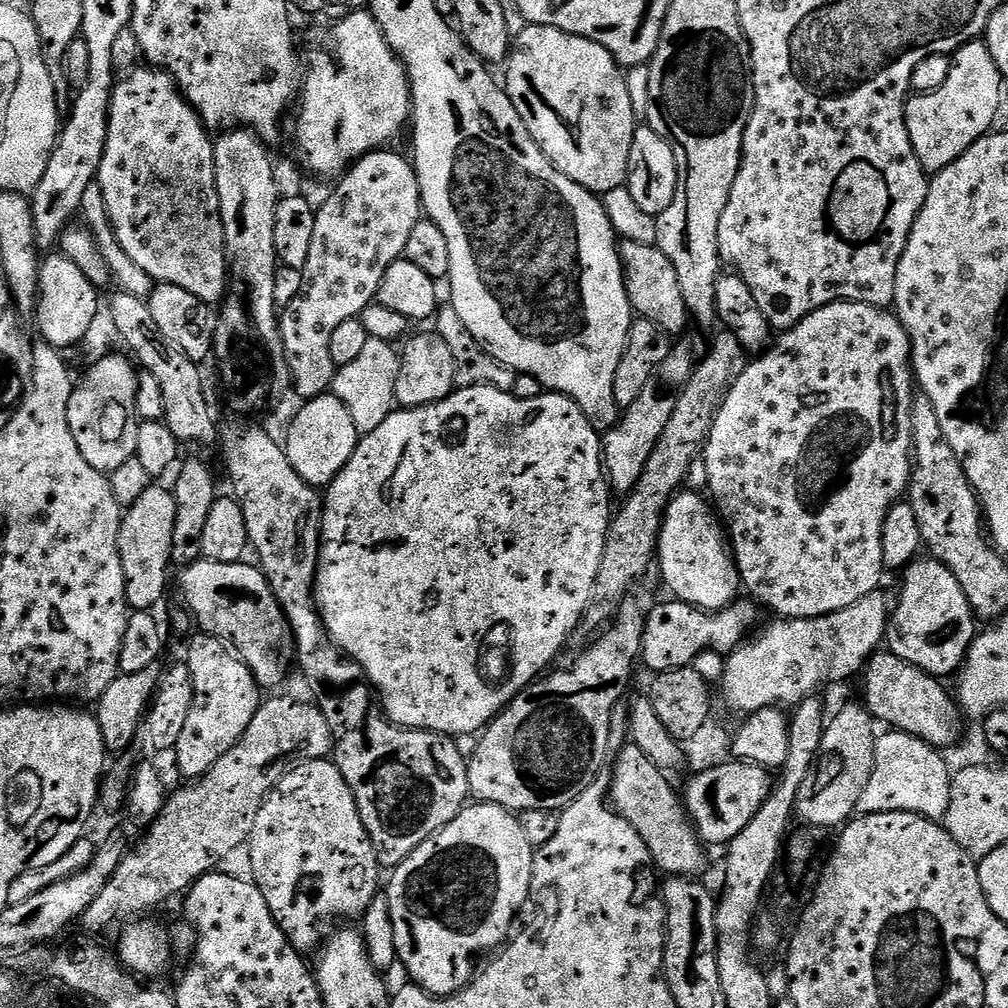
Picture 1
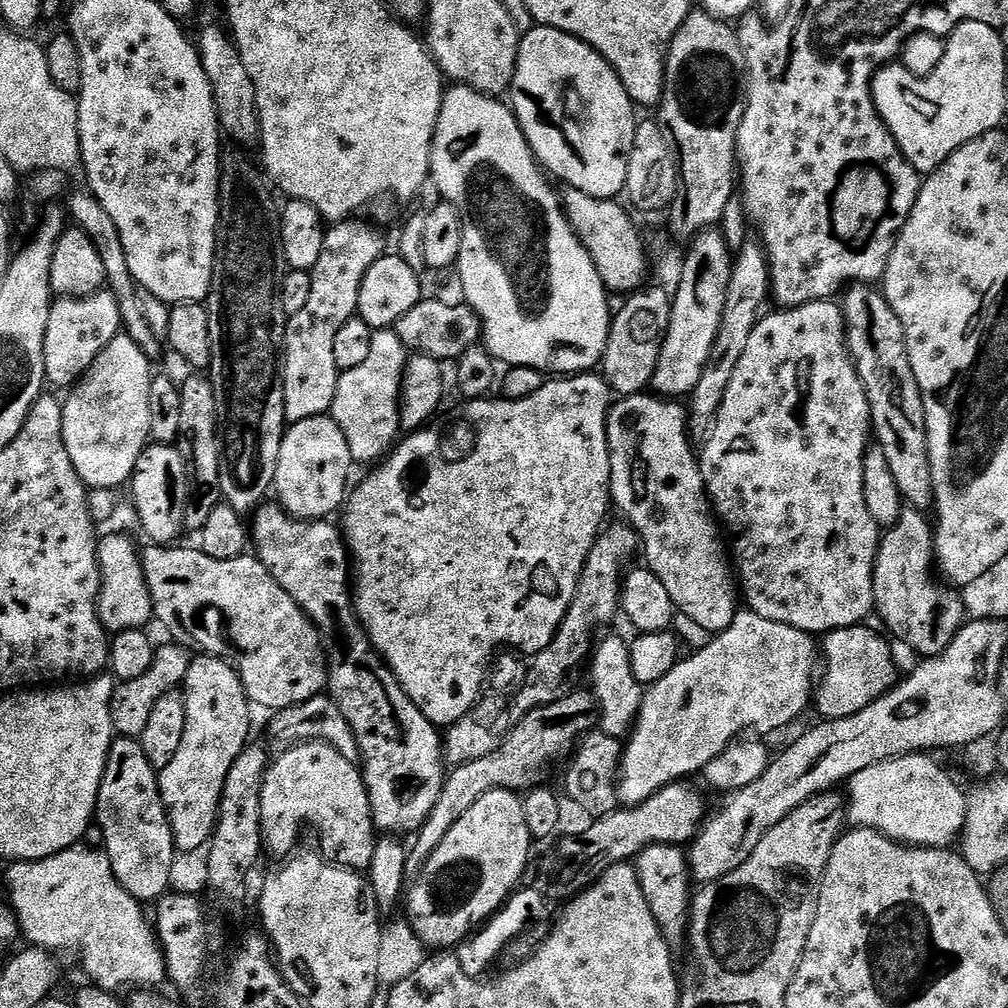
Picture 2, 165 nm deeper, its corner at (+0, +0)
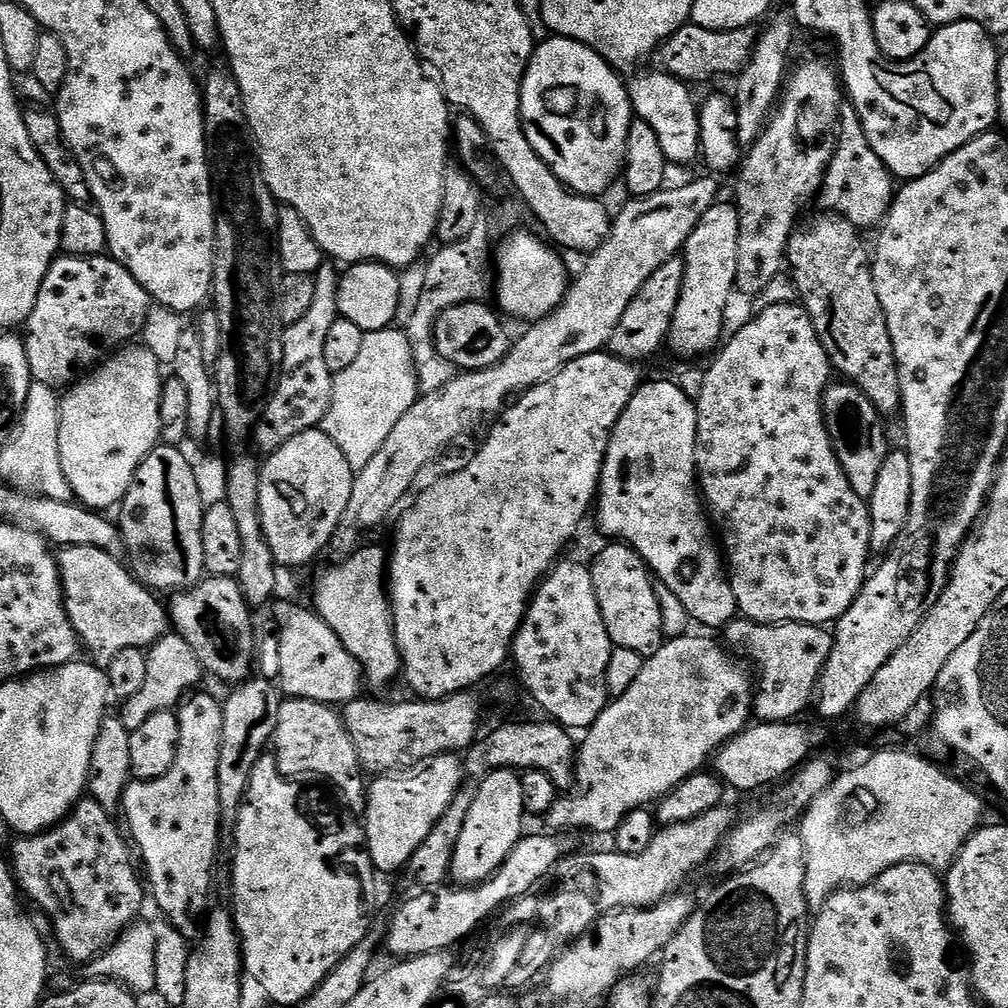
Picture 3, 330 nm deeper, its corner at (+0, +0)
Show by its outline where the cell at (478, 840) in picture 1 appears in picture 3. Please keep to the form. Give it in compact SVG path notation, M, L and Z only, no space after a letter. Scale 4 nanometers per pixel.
M510 768L491 772L477 788L474 806L470 806L470 814L466 814L466 826L462 826L462 838L458 838L458 846L454 850L451 879L457 885L467 886L491 878L525 835L524 820L526 813L520 776Z

